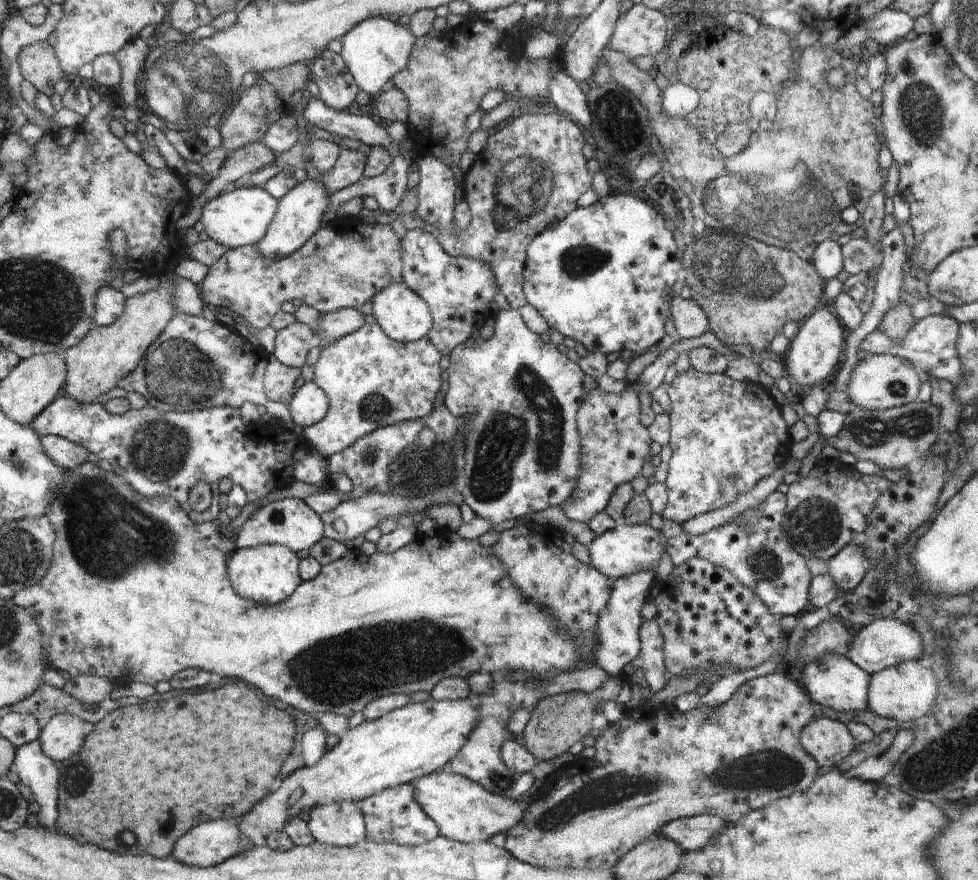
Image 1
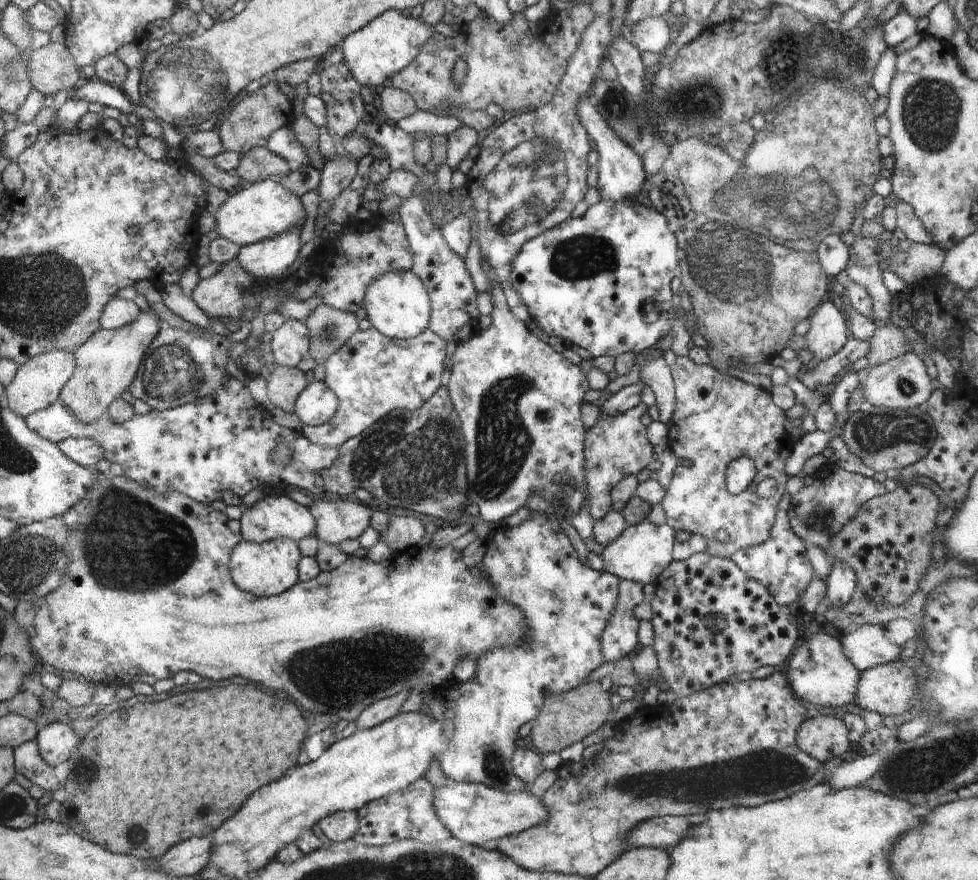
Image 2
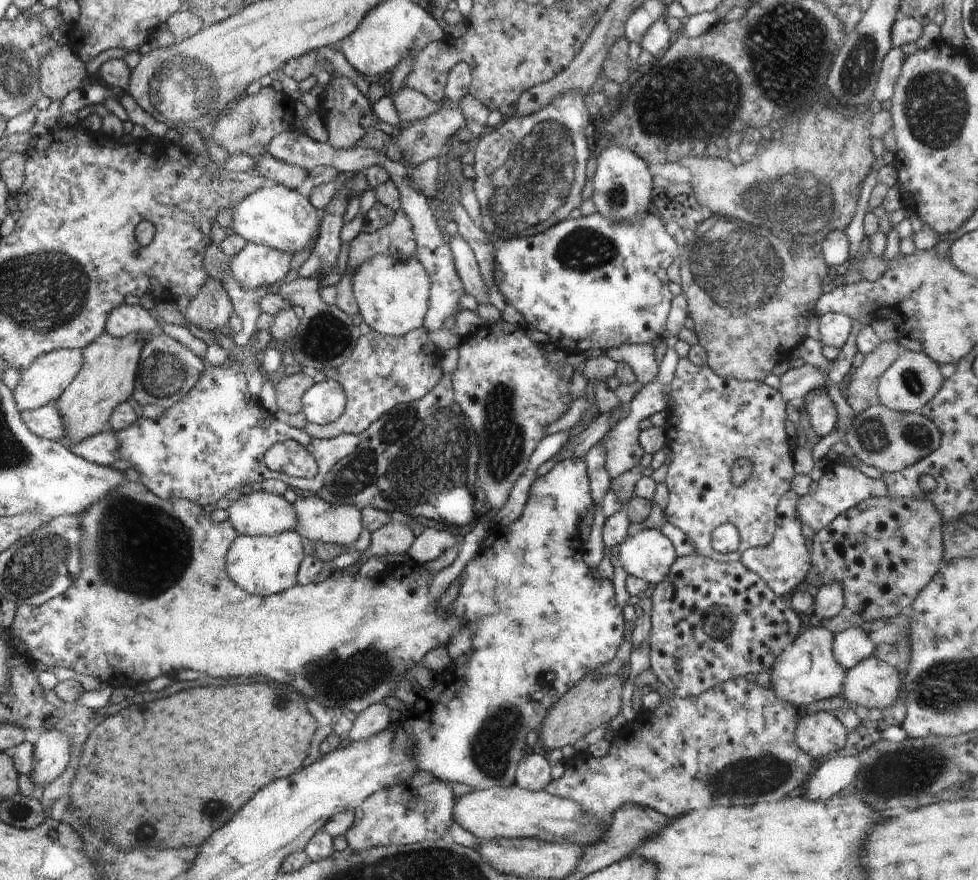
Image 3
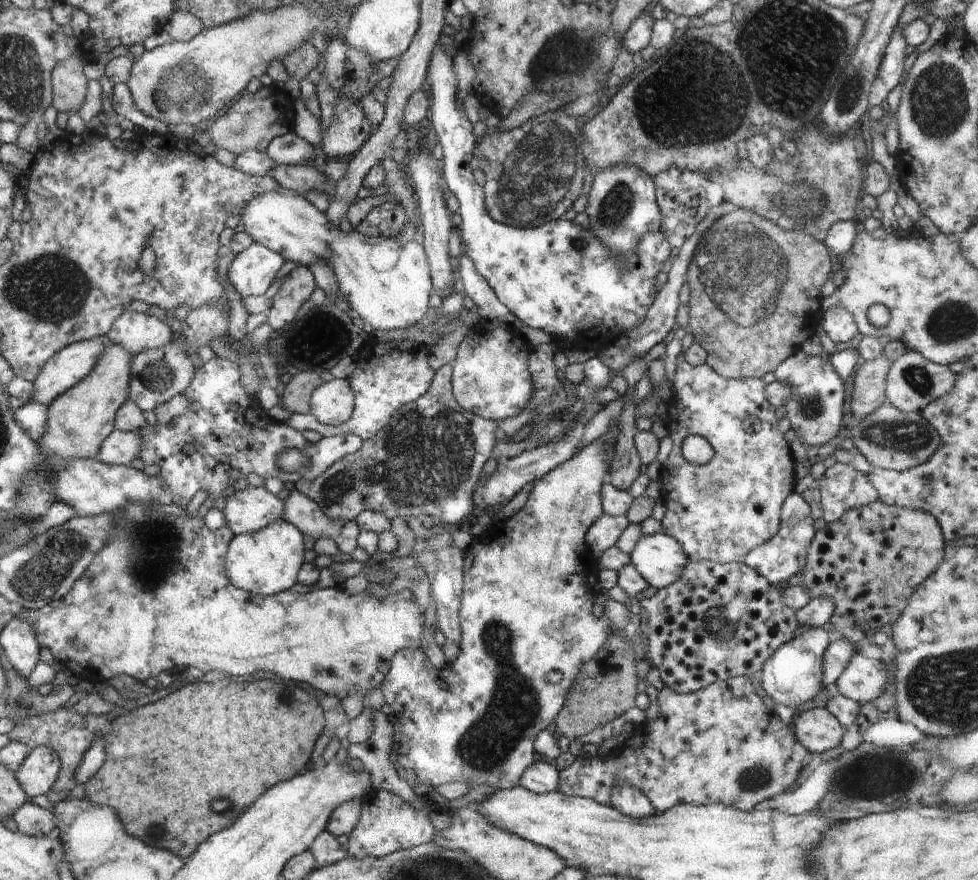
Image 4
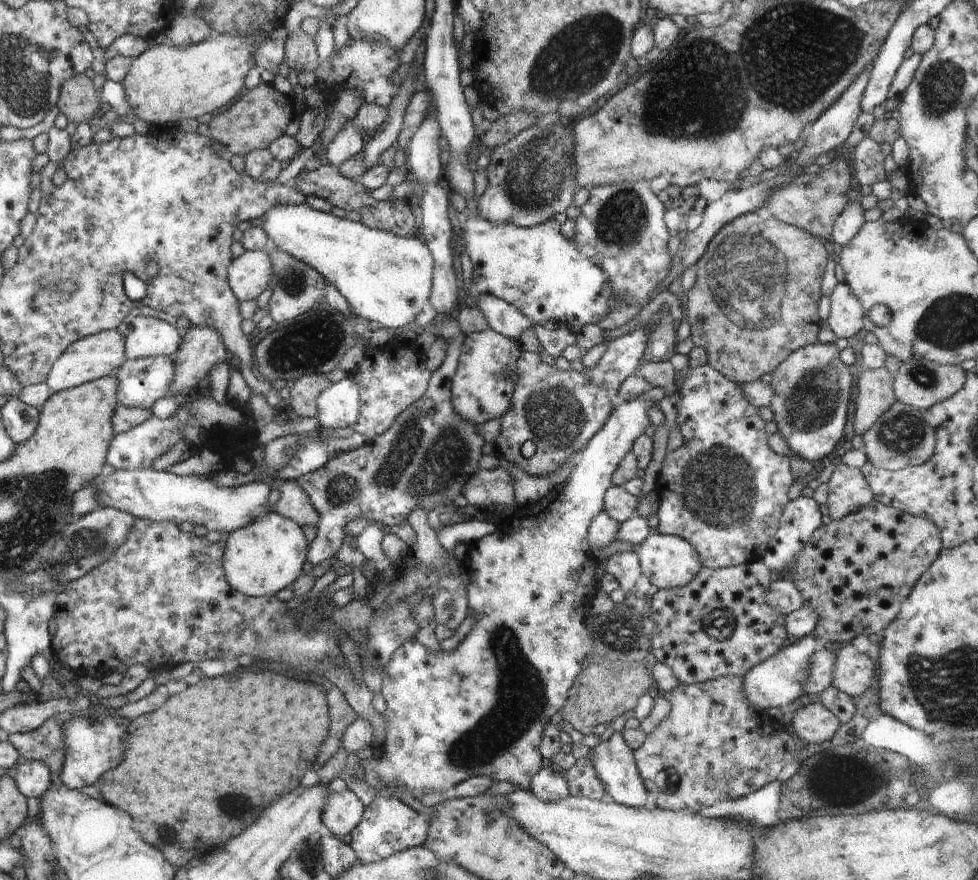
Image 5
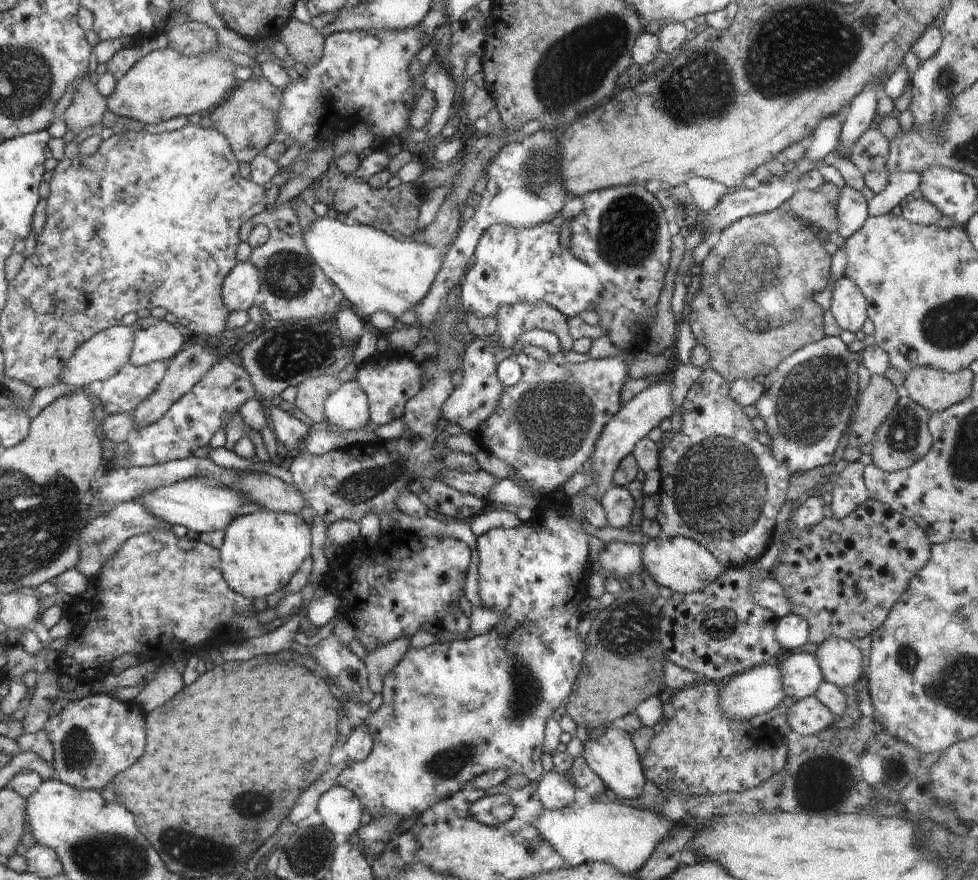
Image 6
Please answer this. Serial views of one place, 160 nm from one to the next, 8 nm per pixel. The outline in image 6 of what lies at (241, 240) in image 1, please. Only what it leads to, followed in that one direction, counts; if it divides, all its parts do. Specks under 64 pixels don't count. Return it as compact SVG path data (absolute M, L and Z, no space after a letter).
M318 217L316 222L304 230L305 246L312 254L312 258L320 266L325 276L338 286L344 294L347 304L350 304L363 318L368 319L375 312L381 311L390 314L397 320L408 310L414 310L428 295L436 274L440 272L445 253L432 246L409 240L398 240L389 233L372 226L362 225L353 221L344 224L337 219Z

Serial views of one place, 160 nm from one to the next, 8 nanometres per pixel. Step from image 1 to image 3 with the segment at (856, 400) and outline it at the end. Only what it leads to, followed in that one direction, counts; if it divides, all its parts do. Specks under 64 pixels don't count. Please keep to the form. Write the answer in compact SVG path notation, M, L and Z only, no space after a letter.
M903 350L900 356L882 373L877 386L877 397L884 406L893 411L918 413L942 388L944 377L935 363L922 351Z

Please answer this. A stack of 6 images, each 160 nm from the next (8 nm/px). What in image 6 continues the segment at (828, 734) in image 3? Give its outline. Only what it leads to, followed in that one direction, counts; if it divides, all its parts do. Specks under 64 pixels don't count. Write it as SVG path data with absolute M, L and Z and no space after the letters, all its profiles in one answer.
M814 696L796 701L785 713L793 735L819 735L832 725L832 712Z

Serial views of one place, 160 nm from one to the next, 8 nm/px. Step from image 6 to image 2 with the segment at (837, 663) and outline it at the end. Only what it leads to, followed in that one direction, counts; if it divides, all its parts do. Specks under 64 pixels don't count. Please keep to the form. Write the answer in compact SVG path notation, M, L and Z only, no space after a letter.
M900 658L896 661L889 662L888 664L881 664L874 668L861 672L860 680L856 687L856 694L853 702L866 708L866 710L873 710L878 712L884 718L885 716L894 716L895 714L902 714L907 710L910 710L912 700L916 696L916 688L918 688L918 676L914 674L914 670L920 670L919 668L912 669L907 662L902 661Z

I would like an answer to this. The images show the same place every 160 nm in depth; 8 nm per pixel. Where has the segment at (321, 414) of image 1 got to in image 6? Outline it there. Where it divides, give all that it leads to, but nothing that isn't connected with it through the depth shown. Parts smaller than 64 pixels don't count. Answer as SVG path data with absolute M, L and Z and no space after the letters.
M356 381L344 382L325 401L328 422L346 431L361 430L368 424L368 394Z

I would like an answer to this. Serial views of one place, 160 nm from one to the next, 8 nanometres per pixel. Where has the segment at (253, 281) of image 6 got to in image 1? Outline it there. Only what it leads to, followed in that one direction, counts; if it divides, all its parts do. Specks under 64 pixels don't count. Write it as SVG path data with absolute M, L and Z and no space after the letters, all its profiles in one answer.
M307 178L304 182L297 184L288 194L278 199L277 214L273 222L269 224L266 236L257 244L260 252L267 259L283 259L294 254L304 247L306 242L316 235L324 222L325 212L330 206L330 192L326 190L321 181Z

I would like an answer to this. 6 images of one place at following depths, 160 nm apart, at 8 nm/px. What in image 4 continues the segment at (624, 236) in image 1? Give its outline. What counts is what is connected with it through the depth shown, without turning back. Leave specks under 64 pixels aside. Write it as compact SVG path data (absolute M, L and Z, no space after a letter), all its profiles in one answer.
M440 38L427 68L426 80L430 85L431 102L430 132L434 142L440 142L444 150L444 157L440 161L442 182L448 186L450 195L458 199L458 212L462 222L457 230L462 240L463 252L471 258L476 272L486 280L498 300L524 324L530 328L544 330L552 336L554 342L564 340L568 346L572 344L584 350L606 349L609 345L606 329L608 336L612 336L613 340L624 334L627 329L633 330L648 315L652 300L656 300L654 276L660 272L662 262L670 256L666 236L661 232L644 236L635 255L628 261L622 261L592 229L580 228L576 223L566 219L554 219L534 228L495 221L485 207L484 187L474 181L470 159L479 140L475 136L473 124L466 116L463 100L457 95L457 76L454 72L453 58L444 46L446 44Z

